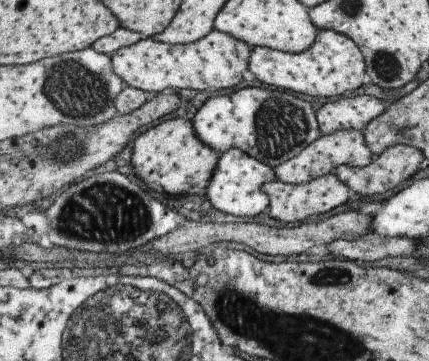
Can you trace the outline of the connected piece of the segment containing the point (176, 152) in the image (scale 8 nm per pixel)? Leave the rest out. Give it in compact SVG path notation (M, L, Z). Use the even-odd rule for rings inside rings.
M184 118L166 119L140 133L132 141L132 169L145 187L171 195L204 194L214 171L219 153L194 133L191 121Z

